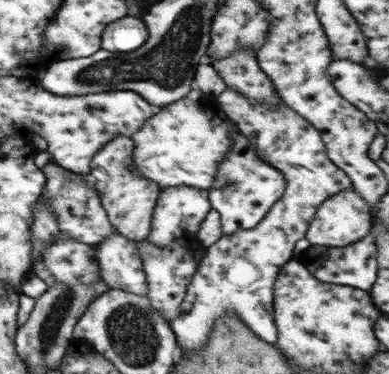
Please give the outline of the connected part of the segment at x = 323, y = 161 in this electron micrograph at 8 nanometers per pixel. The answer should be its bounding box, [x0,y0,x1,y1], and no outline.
[169,86,352,352]

